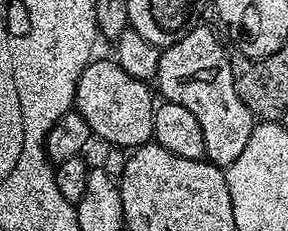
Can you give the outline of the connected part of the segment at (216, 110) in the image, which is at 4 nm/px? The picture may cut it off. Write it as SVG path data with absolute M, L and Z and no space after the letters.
M188 28L177 43L160 52L153 81L159 84L158 96L162 100L181 103L181 107L186 107L197 118L205 135L206 160L212 165L226 167L245 151L245 143L249 143L257 121L237 95L229 53L223 50L213 30L195 28Z

